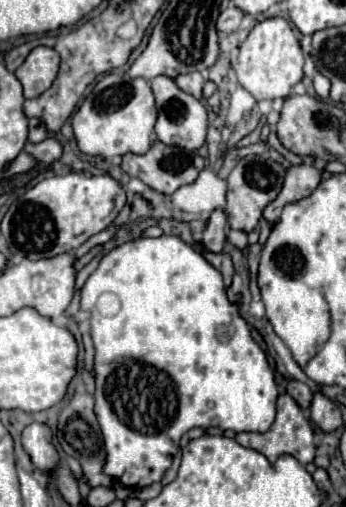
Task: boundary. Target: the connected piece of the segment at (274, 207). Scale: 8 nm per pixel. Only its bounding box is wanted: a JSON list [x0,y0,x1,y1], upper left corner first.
[262,164,322,224]

